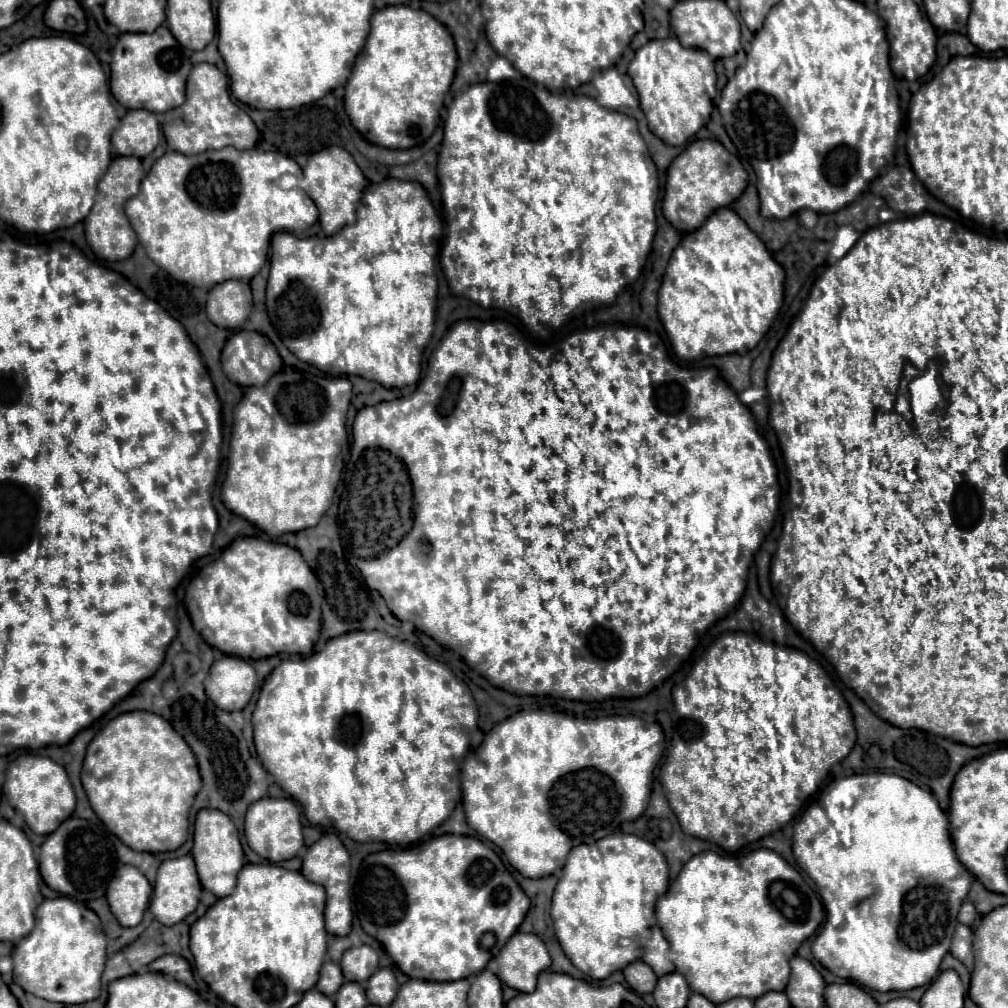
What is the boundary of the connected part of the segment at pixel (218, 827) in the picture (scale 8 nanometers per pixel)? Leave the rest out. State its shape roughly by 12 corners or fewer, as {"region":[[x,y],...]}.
{"region":[[202,809],[192,857],[202,887],[226,897],[244,865],[230,817]]}

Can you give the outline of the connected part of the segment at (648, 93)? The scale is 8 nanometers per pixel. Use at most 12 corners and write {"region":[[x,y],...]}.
{"region":[[676,37],[628,75],[650,131],[684,145],[718,94],[714,59]]}

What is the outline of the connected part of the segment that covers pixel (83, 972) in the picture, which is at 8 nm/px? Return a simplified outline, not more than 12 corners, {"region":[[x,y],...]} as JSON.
{"region":[[70,897],[44,899],[12,953],[46,1001],[100,995],[106,935]]}

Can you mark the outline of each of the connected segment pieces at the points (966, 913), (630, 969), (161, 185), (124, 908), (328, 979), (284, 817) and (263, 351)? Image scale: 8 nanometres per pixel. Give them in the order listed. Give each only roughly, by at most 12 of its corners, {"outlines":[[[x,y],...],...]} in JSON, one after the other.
{"outlines":[[[970,901],[962,903],[958,921],[972,927],[978,913]],[[644,961],[624,969],[628,985],[644,995],[652,993],[658,977]],[[166,151],[126,203],[176,281],[250,281],[316,223],[294,159]],[[120,865],[106,899],[120,925],[142,921],[150,893],[136,867]],[[334,961],[322,965],[316,989],[328,997],[344,983],[340,965]],[[264,797],[246,811],[250,849],[272,863],[304,847],[298,805]],[[238,331],[222,371],[240,387],[264,385],[282,357],[266,335]]]}

